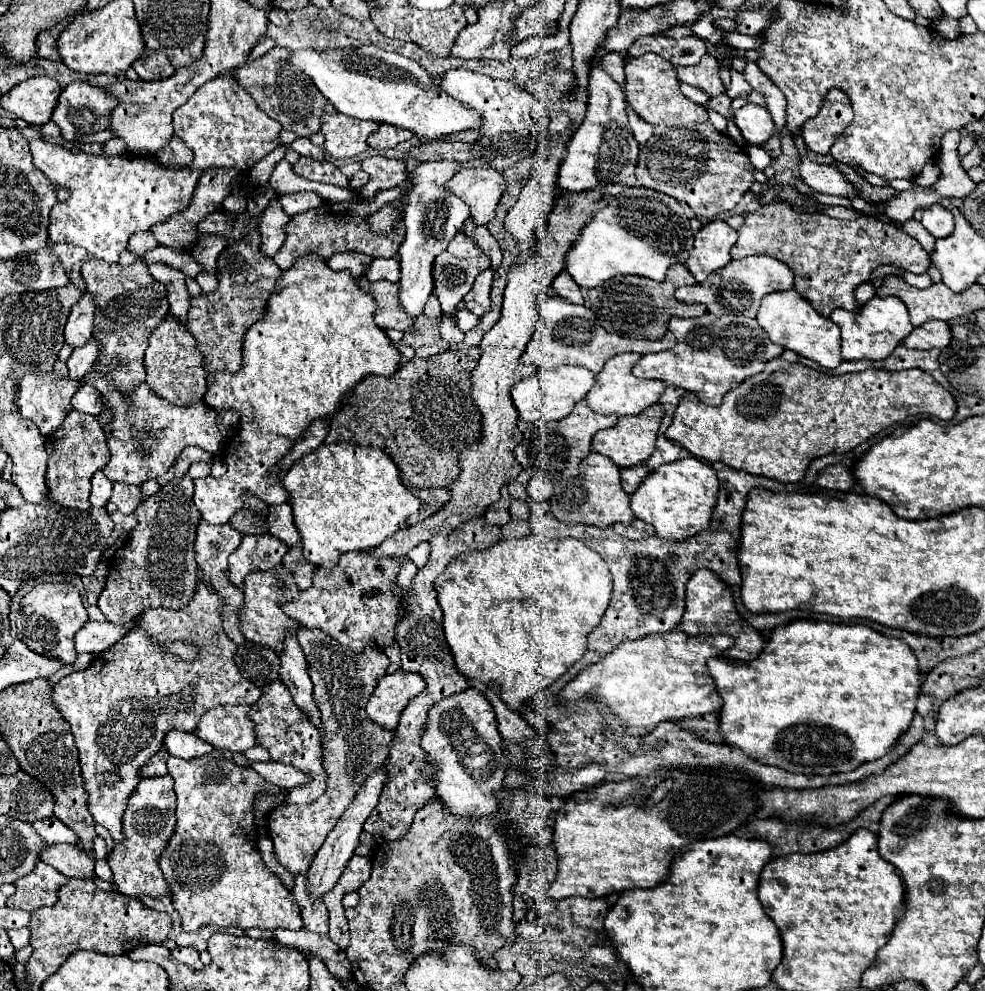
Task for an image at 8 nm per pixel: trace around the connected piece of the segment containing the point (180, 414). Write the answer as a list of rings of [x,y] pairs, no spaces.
[[[95,367],[85,375],[85,383],[101,393],[103,405],[113,415],[107,437],[111,459],[103,469],[111,481],[141,485],[149,479],[157,479],[169,471],[177,455],[189,445],[197,445],[213,455],[219,455],[223,449],[223,435],[219,433],[215,421],[217,415],[205,405],[205,401],[197,401],[187,407],[173,405],[167,399],[157,397],[147,383],[141,383],[131,391],[131,395],[125,397],[123,393],[115,393],[113,381],[105,373],[97,373]]]

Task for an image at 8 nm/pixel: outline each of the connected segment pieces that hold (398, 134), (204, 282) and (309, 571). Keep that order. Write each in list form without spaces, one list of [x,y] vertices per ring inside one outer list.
[[[379,125],[379,131],[373,133],[367,143],[369,147],[373,149],[391,149],[391,147],[397,147],[399,143],[403,141],[409,141],[413,135],[411,133],[405,133],[405,129],[393,129],[393,125]]]
[[[201,273],[201,277],[197,277],[197,283],[201,285],[203,293],[213,293],[217,289],[217,277],[209,277],[209,273]]]
[[[297,543],[295,547],[291,547],[285,553],[283,565],[289,565],[289,571],[293,573],[293,579],[297,579],[299,589],[309,589],[313,585],[311,581],[313,581],[315,565],[303,557],[303,545],[301,543]]]

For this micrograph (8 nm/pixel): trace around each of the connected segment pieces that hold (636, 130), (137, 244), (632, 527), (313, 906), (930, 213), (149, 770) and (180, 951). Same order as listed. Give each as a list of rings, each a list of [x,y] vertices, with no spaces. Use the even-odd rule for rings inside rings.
[[[625,105],[627,107],[627,117],[629,117],[629,123],[631,123],[631,131],[633,131],[633,135],[635,135],[635,139],[637,139],[637,143],[639,145],[643,145],[643,143],[647,143],[649,141],[649,137],[653,135],[653,129],[651,129],[651,125],[649,123],[645,123],[629,105]]]
[[[145,231],[145,233],[135,233],[135,235],[131,235],[129,237],[129,251],[131,253],[145,253],[145,251],[149,251],[149,249],[155,249],[159,243],[157,243],[157,239],[149,233],[149,231]]]
[[[633,519],[629,525],[615,525],[613,531],[621,533],[627,539],[641,539],[641,537],[653,535],[653,527],[643,525],[643,521],[637,521],[637,519]]]
[[[299,873],[299,877],[295,877],[293,897],[295,897],[297,905],[301,907],[303,927],[309,931],[315,931],[319,935],[327,935],[329,911],[321,899],[311,899],[311,895],[307,893],[307,873]]]
[[[931,205],[923,211],[923,219],[921,219],[923,227],[935,237],[935,239],[943,239],[949,237],[955,229],[953,225],[953,215],[951,211],[943,209],[941,205]]]
[[[161,749],[161,753],[157,753],[157,757],[153,757],[153,761],[149,761],[149,765],[141,771],[141,777],[157,777],[157,775],[165,775],[165,763],[169,759],[169,753],[165,749]]]
[[[175,947],[171,953],[173,953],[173,957],[177,957],[177,961],[189,963],[195,971],[203,969],[203,963],[199,959],[199,951],[197,949],[193,949],[193,947]]]

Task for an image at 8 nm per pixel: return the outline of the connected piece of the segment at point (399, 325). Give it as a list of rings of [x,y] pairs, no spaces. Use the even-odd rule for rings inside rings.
[[[361,279],[361,288],[374,296],[377,302],[377,309],[374,314],[374,321],[381,329],[397,329],[403,333],[413,333],[413,317],[405,313],[405,309],[399,305],[399,283],[379,281],[371,283],[367,279]]]

